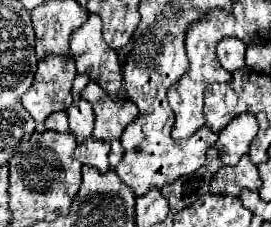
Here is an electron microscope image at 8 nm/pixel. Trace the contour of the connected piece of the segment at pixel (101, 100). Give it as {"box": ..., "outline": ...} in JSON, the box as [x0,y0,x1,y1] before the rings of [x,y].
{"box":[82,81,138,167],"outline":[[[90,81],[84,91],[82,99],[90,101],[94,109],[94,131],[92,137],[102,139],[112,145],[110,149],[110,167],[116,167],[124,157],[124,147],[120,145],[120,135],[128,123],[138,117],[136,105],[124,97],[122,103],[116,103],[100,85]]]}

